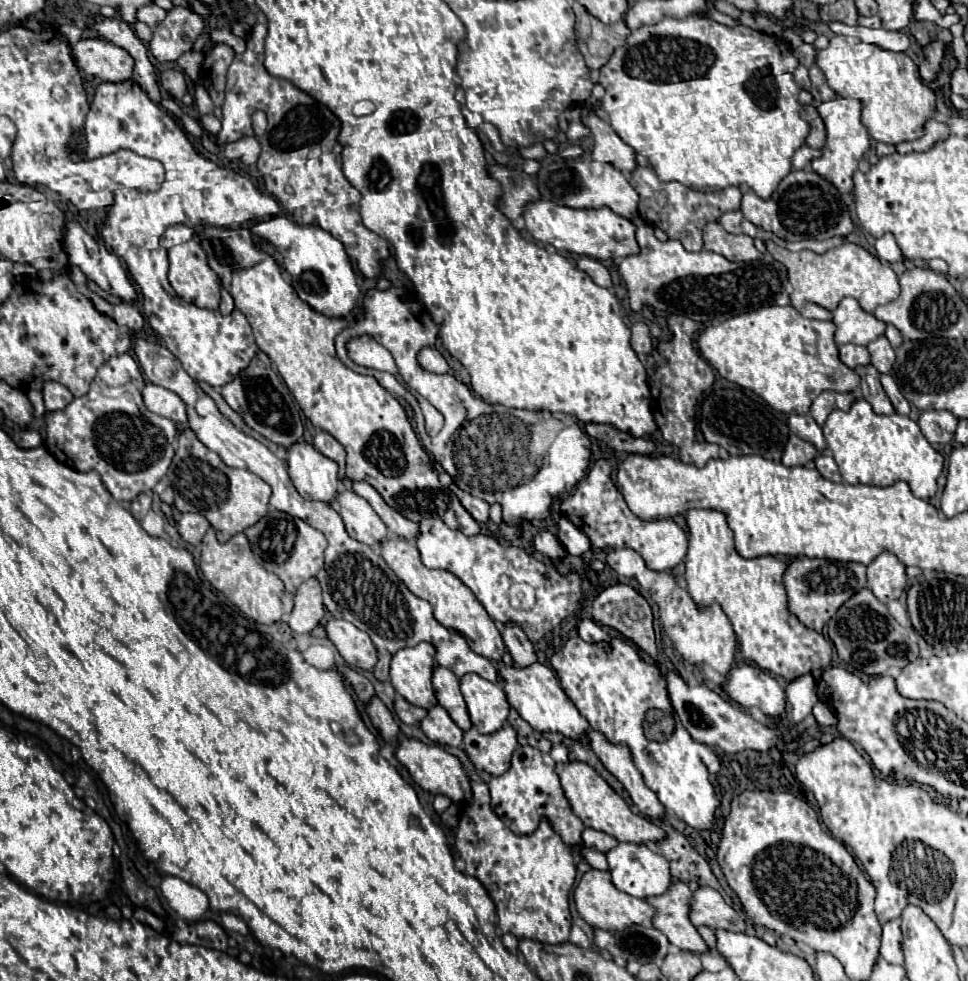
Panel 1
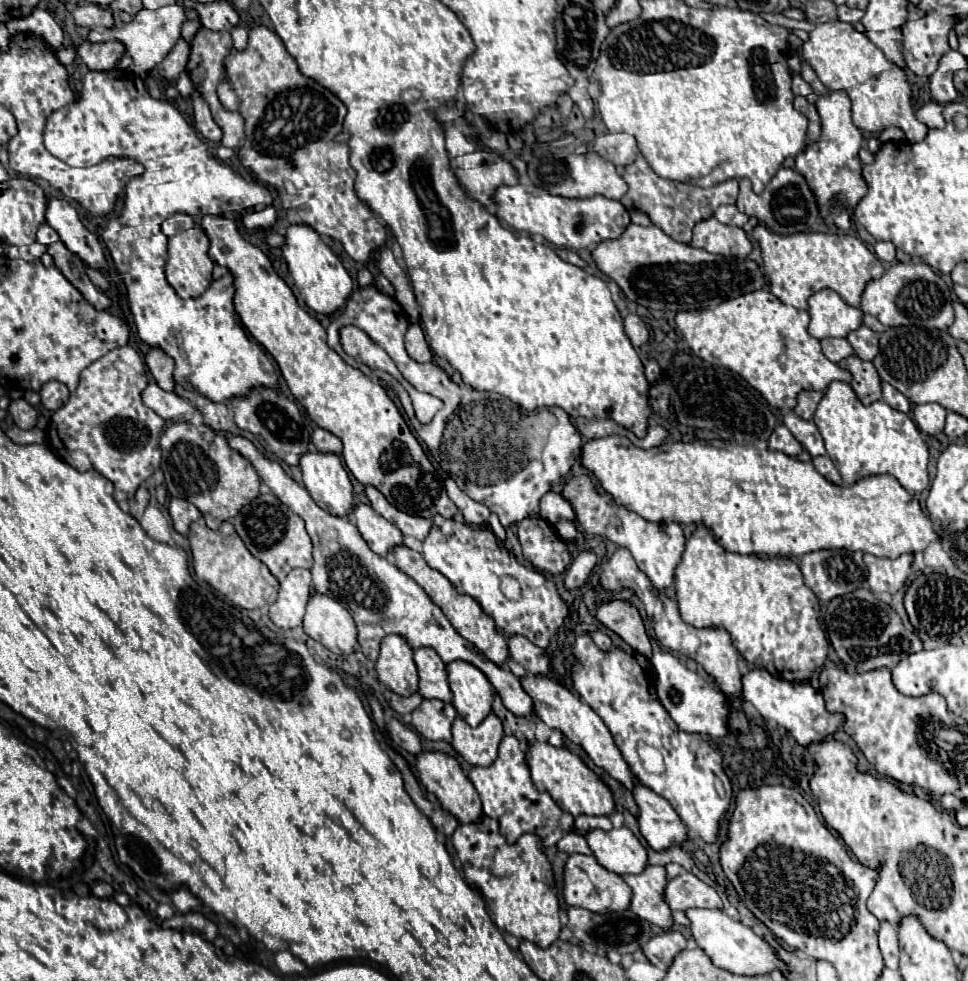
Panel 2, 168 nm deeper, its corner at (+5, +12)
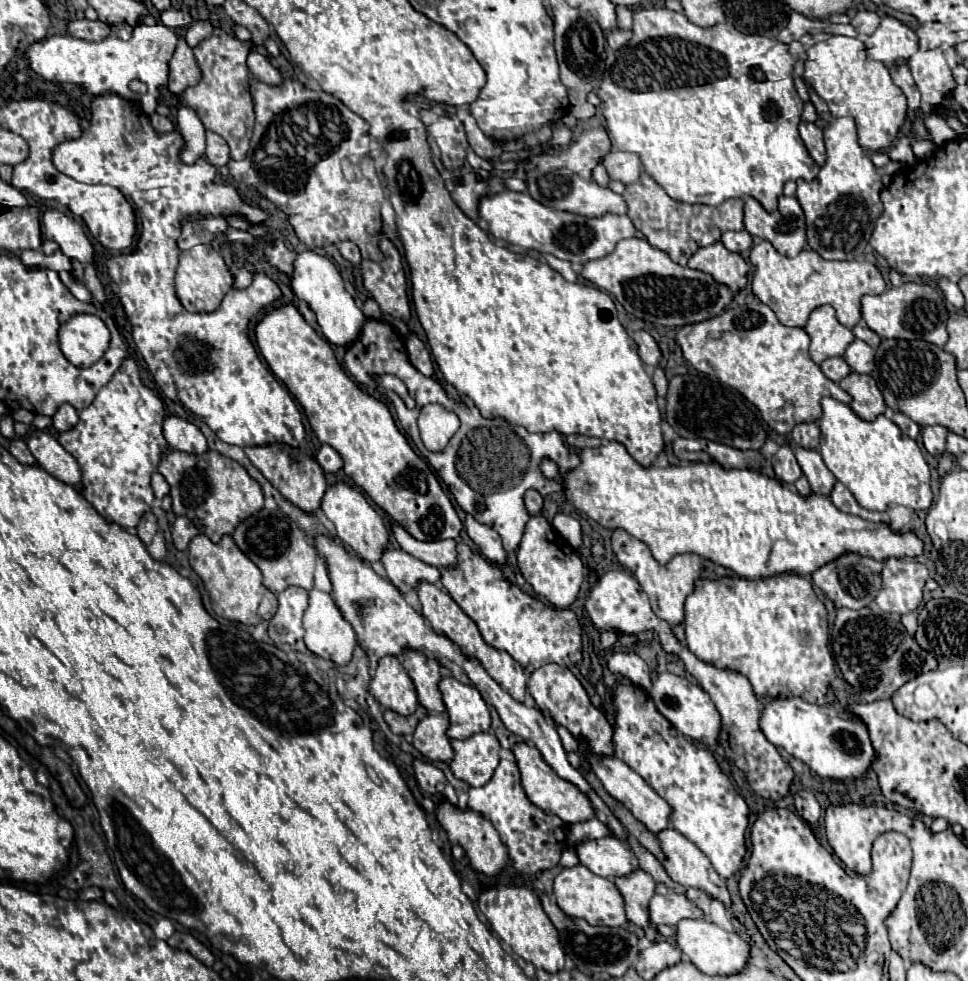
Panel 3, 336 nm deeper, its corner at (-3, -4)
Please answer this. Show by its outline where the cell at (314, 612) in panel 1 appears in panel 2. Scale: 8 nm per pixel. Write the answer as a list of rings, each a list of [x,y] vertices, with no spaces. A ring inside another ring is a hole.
[[[294,568],[292,572],[288,572],[284,582],[280,582],[276,602],[270,604],[268,618],[282,630],[300,626],[306,604],[310,600],[310,588],[312,588],[310,570]]]

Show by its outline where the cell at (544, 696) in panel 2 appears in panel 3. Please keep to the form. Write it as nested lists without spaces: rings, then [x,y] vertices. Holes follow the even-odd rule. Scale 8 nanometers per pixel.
[[[578,736],[578,752],[580,752],[580,758],[590,766],[590,770],[600,778],[602,786],[606,788],[606,792],[610,796],[614,796],[616,800],[620,800],[650,832],[660,832],[664,828],[668,828],[668,816],[670,816],[670,806],[666,800],[662,800],[644,780],[640,774],[636,774],[626,762],[622,762],[620,758],[616,756],[604,756],[604,754],[594,754],[590,748],[588,748],[588,740],[584,736]]]

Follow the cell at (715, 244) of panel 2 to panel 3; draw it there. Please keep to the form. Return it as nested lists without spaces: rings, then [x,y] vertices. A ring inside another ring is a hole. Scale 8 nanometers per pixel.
[[[722,242],[698,248],[696,254],[688,260],[688,266],[712,274],[718,282],[728,284],[734,292],[746,286],[746,274],[750,270],[750,264],[738,252],[726,250]]]

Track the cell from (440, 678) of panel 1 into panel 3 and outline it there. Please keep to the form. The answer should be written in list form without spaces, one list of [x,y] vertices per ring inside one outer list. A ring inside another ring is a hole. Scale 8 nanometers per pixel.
[[[406,650],[402,654],[402,664],[408,670],[416,692],[418,692],[418,702],[428,710],[428,712],[446,712],[446,706],[442,702],[442,692],[438,688],[442,674],[440,674],[440,664],[426,656],[424,652],[414,652]]]

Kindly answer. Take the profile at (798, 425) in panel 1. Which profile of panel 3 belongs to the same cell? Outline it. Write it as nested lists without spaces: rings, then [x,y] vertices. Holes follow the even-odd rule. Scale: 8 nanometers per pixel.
[[[798,446],[794,450],[794,454],[796,454],[796,460],[798,460],[802,472],[806,474],[806,478],[808,478],[808,482],[812,486],[812,492],[830,494],[836,478],[826,468],[822,454],[818,450],[808,450],[808,448],[802,448],[802,446]]]

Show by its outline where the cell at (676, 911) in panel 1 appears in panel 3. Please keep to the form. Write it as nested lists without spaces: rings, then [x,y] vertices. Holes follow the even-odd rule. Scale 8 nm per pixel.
[[[636,870],[632,876],[616,878],[614,884],[620,890],[620,894],[624,896],[628,920],[642,928],[650,926],[648,904],[650,904],[652,896],[656,894],[654,878],[650,874],[646,874],[644,870]]]

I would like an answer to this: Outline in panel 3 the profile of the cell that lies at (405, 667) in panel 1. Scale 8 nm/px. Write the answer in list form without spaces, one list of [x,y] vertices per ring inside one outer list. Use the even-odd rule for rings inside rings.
[[[396,656],[380,658],[376,676],[370,682],[370,694],[384,706],[402,716],[418,708],[418,694],[412,678]]]

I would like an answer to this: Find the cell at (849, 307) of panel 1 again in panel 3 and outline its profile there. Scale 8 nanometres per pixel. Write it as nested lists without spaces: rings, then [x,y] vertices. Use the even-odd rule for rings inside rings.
[[[820,306],[820,308],[816,308],[812,312],[812,316],[810,316],[810,320],[808,320],[808,324],[806,324],[804,330],[812,338],[812,342],[810,342],[810,356],[812,356],[812,360],[816,364],[820,364],[822,360],[832,358],[832,356],[844,356],[846,348],[856,340],[856,336],[852,336],[852,330],[840,324],[840,320],[836,316],[836,310],[832,306]]]

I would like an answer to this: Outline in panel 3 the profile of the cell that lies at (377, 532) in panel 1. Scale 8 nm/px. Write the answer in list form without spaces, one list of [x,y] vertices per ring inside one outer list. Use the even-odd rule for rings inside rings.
[[[386,546],[382,552],[382,566],[386,568],[388,578],[400,592],[408,592],[416,586],[418,580],[428,580],[428,582],[438,582],[440,570],[410,556],[404,550],[396,550],[394,546]]]

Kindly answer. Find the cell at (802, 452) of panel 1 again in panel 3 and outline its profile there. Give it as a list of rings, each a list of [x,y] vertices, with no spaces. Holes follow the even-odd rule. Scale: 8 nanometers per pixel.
[[[780,446],[780,450],[772,456],[772,466],[774,466],[776,476],[786,484],[794,484],[802,476],[802,470],[800,470],[790,446]]]

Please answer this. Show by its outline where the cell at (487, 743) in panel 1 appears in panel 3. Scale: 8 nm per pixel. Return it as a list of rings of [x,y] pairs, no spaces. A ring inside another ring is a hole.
[[[482,732],[468,740],[452,740],[454,758],[450,768],[456,778],[470,786],[484,786],[500,762],[500,742],[494,732]]]

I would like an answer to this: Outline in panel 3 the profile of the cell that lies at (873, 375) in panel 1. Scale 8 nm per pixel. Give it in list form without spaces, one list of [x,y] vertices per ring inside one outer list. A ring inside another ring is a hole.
[[[850,372],[844,380],[838,382],[838,386],[842,390],[846,390],[854,400],[850,404],[850,408],[862,418],[862,420],[874,420],[876,416],[884,414],[884,410],[888,408],[884,404],[882,392],[878,390],[876,382],[872,376],[868,374],[856,374]]]

